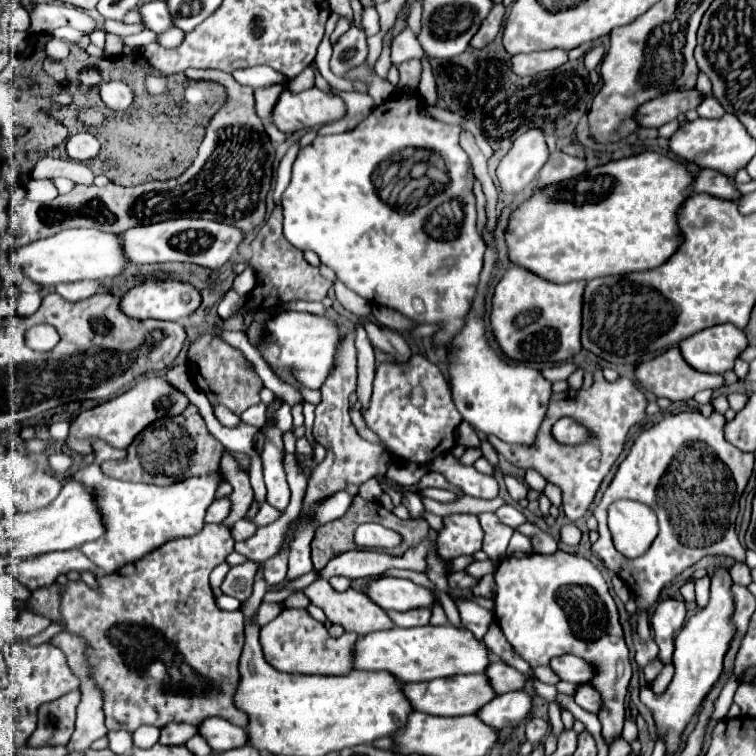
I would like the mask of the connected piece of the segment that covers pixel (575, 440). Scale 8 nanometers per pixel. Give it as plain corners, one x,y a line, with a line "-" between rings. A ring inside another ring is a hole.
560,418
552,426
552,436
558,438
562,444
580,444
582,440
588,438
586,430
578,422
572,422
568,418

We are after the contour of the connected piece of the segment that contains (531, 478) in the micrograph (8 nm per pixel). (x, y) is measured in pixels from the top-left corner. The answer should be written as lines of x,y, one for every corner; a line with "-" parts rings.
528,468
526,470
526,484
532,488
532,490
536,490
536,492
542,492
544,490
544,486
546,486
546,480
534,470
534,468

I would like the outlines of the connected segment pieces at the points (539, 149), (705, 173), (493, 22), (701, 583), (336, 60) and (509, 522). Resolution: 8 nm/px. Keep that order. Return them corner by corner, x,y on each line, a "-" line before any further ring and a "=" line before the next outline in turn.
528,128
516,140
498,166
498,180
510,194
522,192
548,160
548,146
542,128
=
700,170
694,176
692,192
706,192
706,194
712,194
712,196
724,198
724,200
740,198
740,192
734,188
732,180
720,172
712,172
712,170
=
494,4
492,12
486,16
484,24
480,24
480,30
476,32
476,36
472,38
472,46
474,48
484,48
488,42
492,42
502,26
502,18
504,18
504,6
502,4
=
704,576
696,582
696,604
698,604
698,608
704,608
708,604
708,592
710,592
710,578
=
350,28
346,34
342,34
332,44
332,58
330,58
330,70
336,76
344,76
354,66
362,64
368,56
366,36
358,28
=
502,506
498,512
496,512
496,516
500,516
500,520
506,524
506,526
510,526
510,528
518,528
520,524
524,524
526,522
526,516
520,512
520,510
516,510
514,506

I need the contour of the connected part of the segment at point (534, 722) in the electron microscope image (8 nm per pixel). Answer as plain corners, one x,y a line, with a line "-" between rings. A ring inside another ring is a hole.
530,718
526,722
526,740
534,746
540,744
546,738
548,732
550,732
550,724
544,722
542,718

